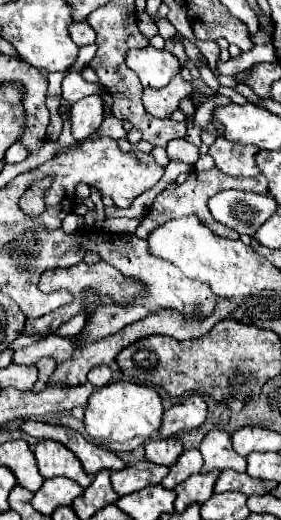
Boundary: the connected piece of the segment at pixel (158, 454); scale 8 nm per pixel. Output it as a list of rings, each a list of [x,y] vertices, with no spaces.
[[[178,438],[148,440],[144,448],[146,448],[146,460],[160,466],[172,466],[182,454],[182,442]]]

